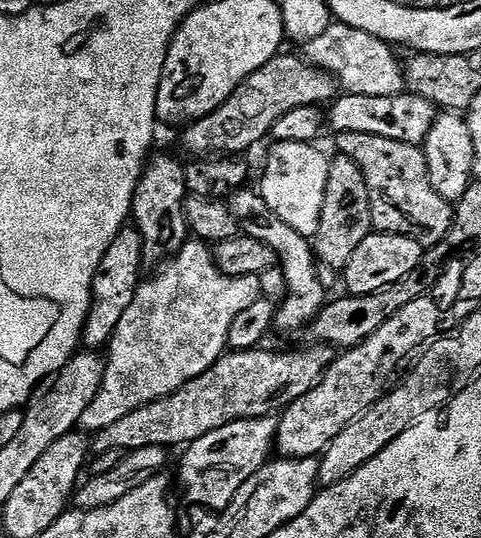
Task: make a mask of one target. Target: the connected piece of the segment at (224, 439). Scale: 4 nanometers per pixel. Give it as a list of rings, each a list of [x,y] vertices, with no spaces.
[[[273,416],[249,417],[228,423],[191,441],[185,446],[182,470],[178,473],[187,499],[194,505],[207,505],[210,511],[228,508],[232,499],[236,499],[240,487],[244,487],[244,483],[271,460],[277,436],[278,422]]]

